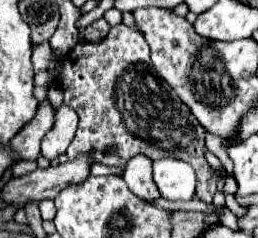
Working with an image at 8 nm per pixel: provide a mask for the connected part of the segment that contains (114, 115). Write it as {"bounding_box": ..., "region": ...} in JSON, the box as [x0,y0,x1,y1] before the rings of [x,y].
{"bounding_box":[57,23,225,203],"region":[[[119,23],[111,27],[109,35],[103,41],[97,43],[77,43],[77,47],[71,51],[71,69],[63,69],[57,77],[57,83],[65,95],[65,103],[73,107],[79,115],[79,127],[73,143],[67,149],[69,159],[77,159],[77,155],[89,153],[95,163],[119,167],[125,165],[131,157],[137,153],[143,153],[151,159],[163,159],[173,157],[181,159],[193,165],[197,173],[197,195],[211,203],[219,179],[225,175],[223,169],[213,169],[205,159],[205,129],[199,125],[199,121],[191,115],[187,105],[181,103],[181,99],[175,95],[175,91],[159,79],[159,73],[155,71],[151,59],[149,59],[149,45],[145,37]]]}

